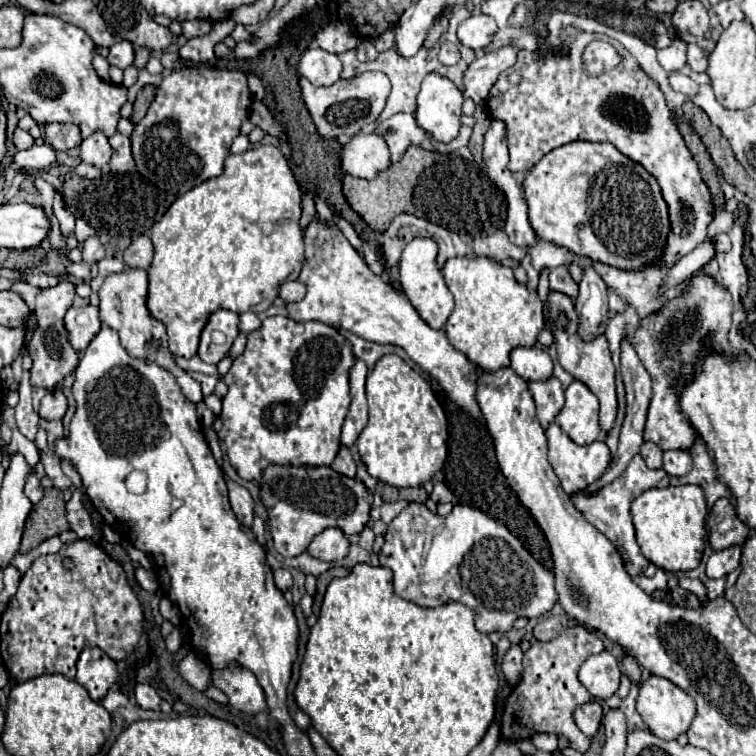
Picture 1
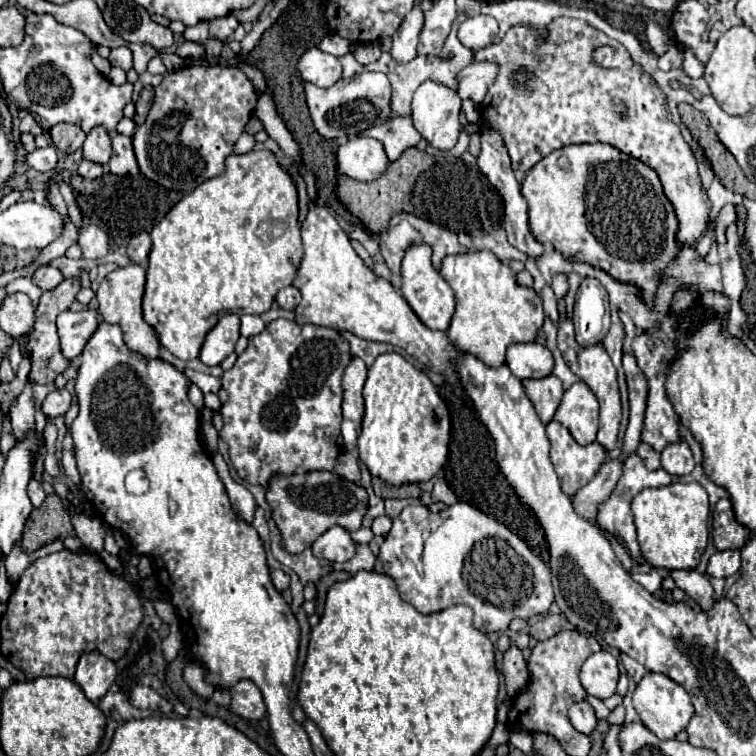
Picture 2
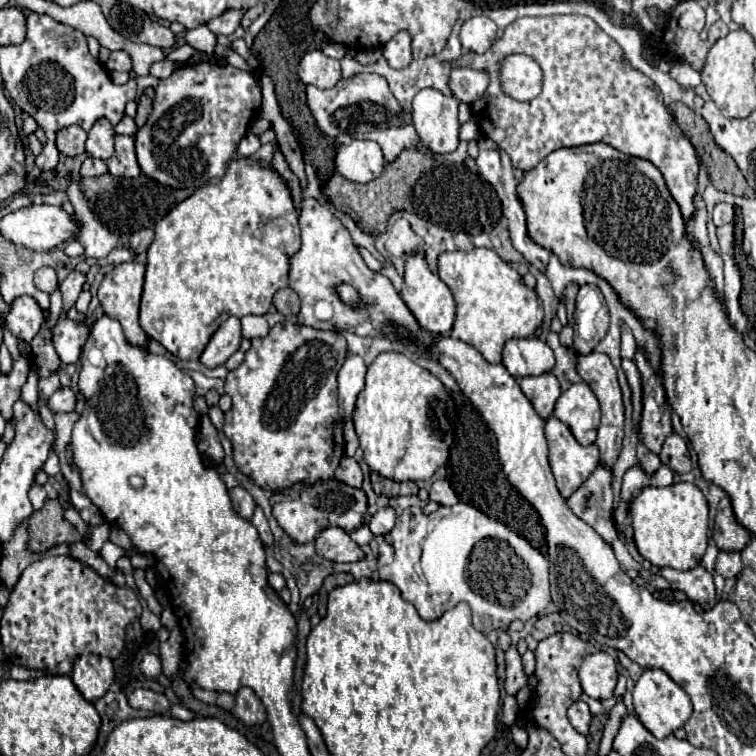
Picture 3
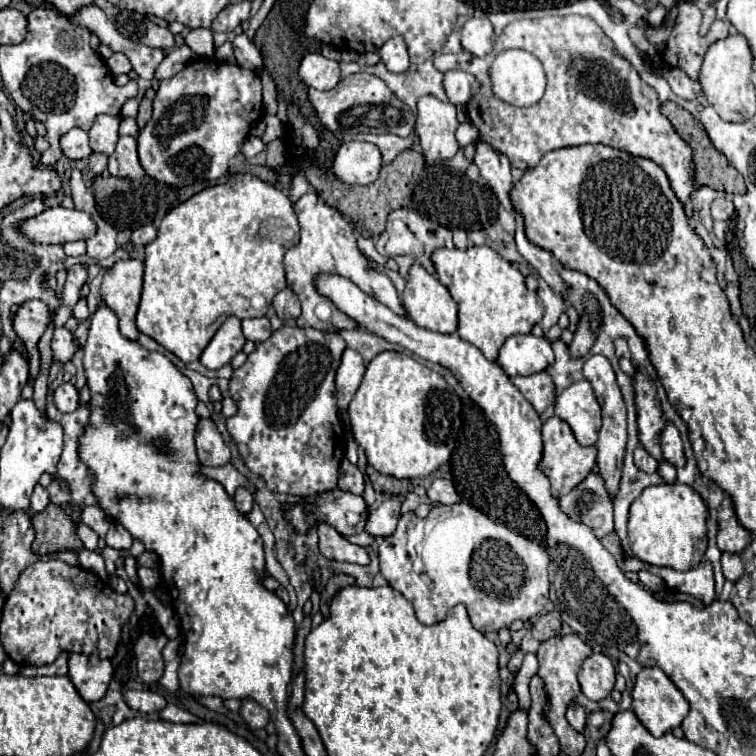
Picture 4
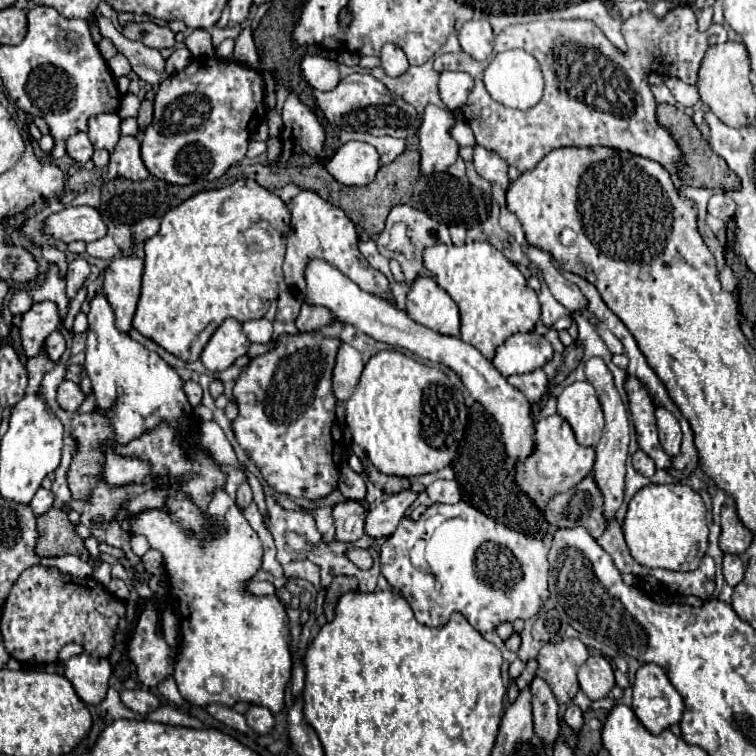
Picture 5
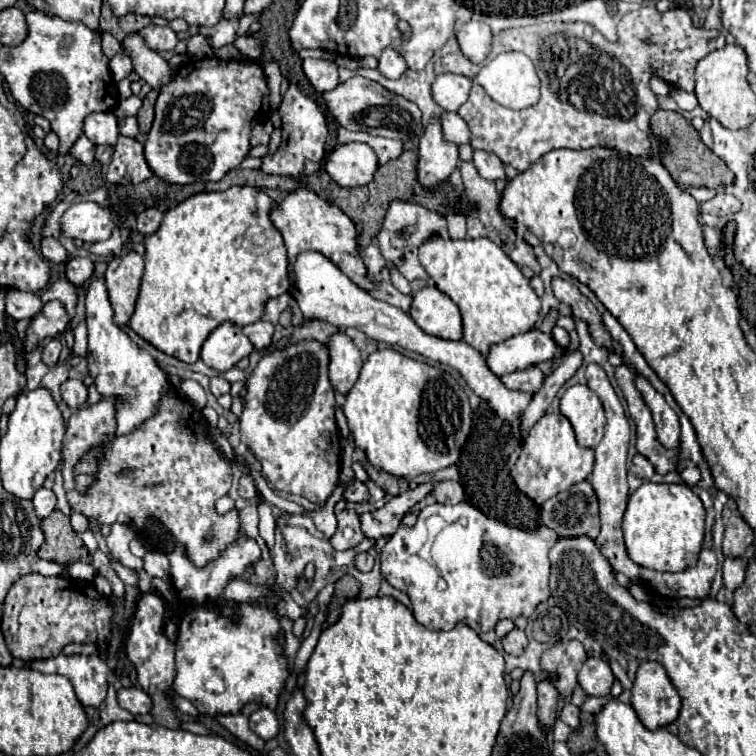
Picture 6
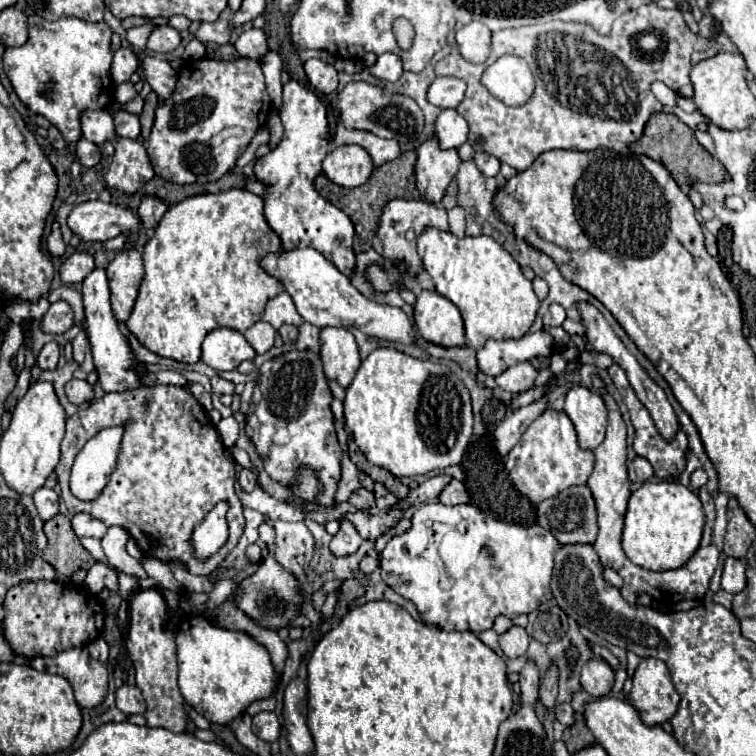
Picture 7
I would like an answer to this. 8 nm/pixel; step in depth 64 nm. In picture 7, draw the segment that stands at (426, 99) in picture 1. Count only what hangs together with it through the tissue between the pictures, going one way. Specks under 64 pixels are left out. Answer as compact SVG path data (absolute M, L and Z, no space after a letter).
M436 136L422 142L416 162L416 186L426 202L438 204L444 198L444 192L456 176L460 162L458 150L440 148Z

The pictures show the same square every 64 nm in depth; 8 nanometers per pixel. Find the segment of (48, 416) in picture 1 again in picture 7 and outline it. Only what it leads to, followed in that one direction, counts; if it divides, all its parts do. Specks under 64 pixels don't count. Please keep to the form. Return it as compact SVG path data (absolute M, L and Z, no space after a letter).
M70 380L70 382L64 386L64 392L66 392L66 398L68 398L72 404L76 404L76 406L92 400L92 396L94 396L94 394L92 394L92 386L90 386L86 380Z

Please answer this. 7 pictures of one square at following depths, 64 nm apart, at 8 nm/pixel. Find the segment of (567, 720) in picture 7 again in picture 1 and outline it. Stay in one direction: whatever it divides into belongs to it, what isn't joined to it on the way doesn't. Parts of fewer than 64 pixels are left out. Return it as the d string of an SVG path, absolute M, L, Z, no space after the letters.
M598 702L582 704L580 708L576 708L574 718L576 718L578 728L580 728L586 736L592 738L592 736L598 732L600 722L602 722L602 706L600 706Z

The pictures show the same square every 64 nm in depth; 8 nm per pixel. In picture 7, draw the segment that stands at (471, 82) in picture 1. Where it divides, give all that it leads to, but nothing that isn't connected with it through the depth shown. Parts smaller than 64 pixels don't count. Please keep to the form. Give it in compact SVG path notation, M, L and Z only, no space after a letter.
M454 76L436 78L428 90L428 102L440 108L456 108L464 100L466 82Z

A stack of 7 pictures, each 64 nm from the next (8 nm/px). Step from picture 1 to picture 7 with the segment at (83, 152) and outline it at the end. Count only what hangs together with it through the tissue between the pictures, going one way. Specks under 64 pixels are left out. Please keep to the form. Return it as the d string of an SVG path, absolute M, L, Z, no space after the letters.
M88 110L82 116L82 136L94 144L112 142L116 138L114 120L108 110Z

